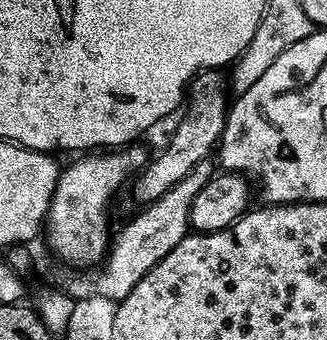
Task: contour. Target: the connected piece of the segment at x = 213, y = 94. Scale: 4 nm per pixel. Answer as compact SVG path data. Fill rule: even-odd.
M199 72L188 89L188 100L184 105L186 114L179 119L178 126L175 127L174 134L171 135L170 142L166 145L166 150L155 161L153 158L148 167L143 168L133 178L132 186L134 185L136 200L142 201L141 203L149 203L160 199L160 195L164 195L164 191L168 191L173 185L180 183L180 179L184 179L184 175L188 175L188 171L192 171L192 167L196 167L196 163L207 160L215 152L226 126L228 112L226 93L228 94L228 81L221 72Z

